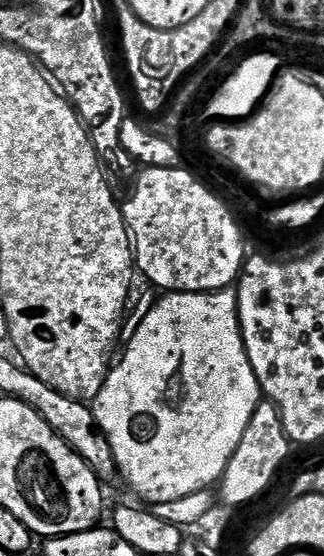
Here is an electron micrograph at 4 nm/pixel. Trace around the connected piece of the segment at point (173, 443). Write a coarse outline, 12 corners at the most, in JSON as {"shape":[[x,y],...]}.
{"shape":[[236,289],[169,292],[91,409],[150,507],[263,401]]}

